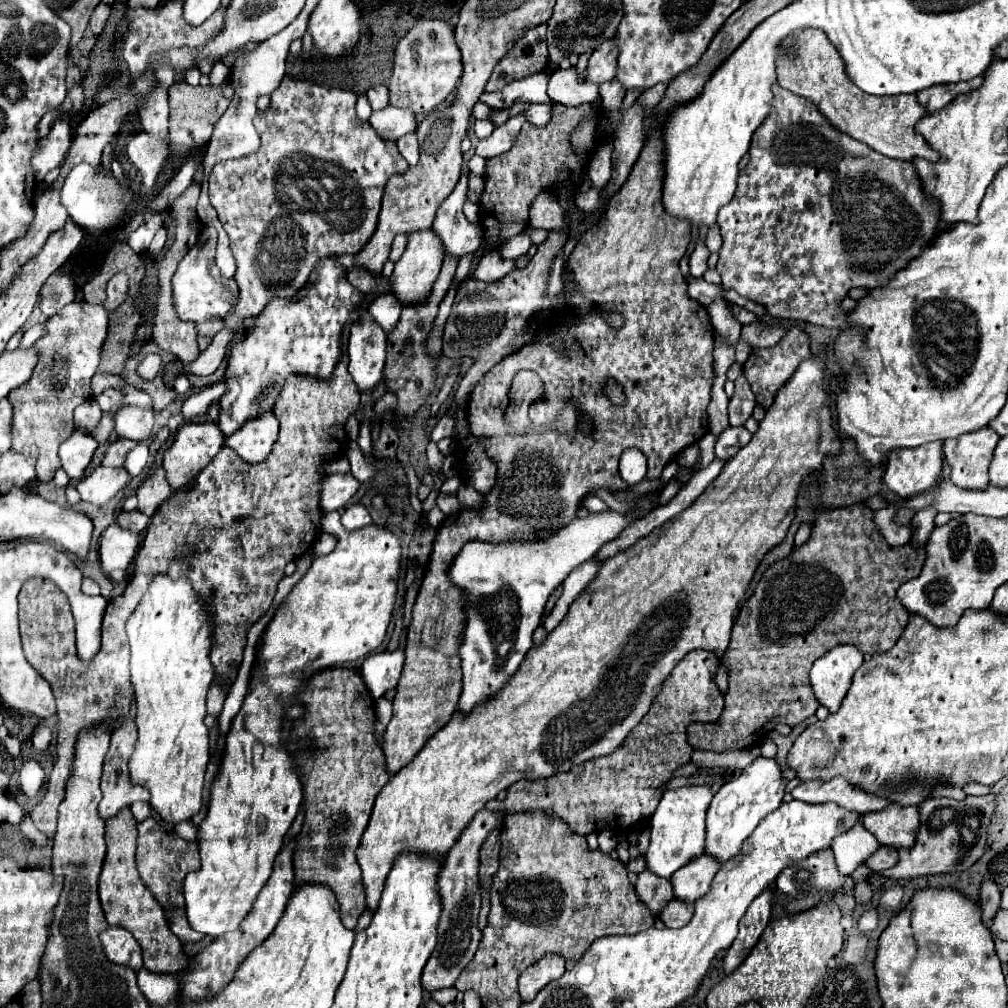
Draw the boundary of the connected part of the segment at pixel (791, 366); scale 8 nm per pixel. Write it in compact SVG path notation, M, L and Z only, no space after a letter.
M788 326L784 338L774 348L760 348L760 350L750 352L750 356L748 356L746 364L744 364L744 376L746 376L752 392L756 394L756 402L760 406L764 404L764 408L768 408L770 400L774 398L774 394L798 370L798 364L802 364L810 356L812 356L812 352L810 352L810 340L808 340L808 334L804 332L802 326Z

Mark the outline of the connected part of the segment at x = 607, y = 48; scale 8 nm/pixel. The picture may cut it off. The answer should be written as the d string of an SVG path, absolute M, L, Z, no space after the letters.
M614 40L600 44L588 60L586 80L594 82L594 84L602 84L606 80L612 80L614 68L616 68L616 56L618 56L618 50L614 46Z

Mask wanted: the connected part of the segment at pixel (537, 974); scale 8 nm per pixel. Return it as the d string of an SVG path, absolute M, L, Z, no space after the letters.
M546 954L520 974L522 1000L534 1000L534 996L552 980L564 974L564 958L558 954Z

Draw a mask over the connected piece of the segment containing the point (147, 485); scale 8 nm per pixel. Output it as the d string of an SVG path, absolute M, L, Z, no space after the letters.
M158 468L152 476L148 476L142 486L136 490L138 496L138 510L144 512L146 516L154 516L156 508L160 508L160 504L172 494L172 488L166 480L166 472L164 468Z

